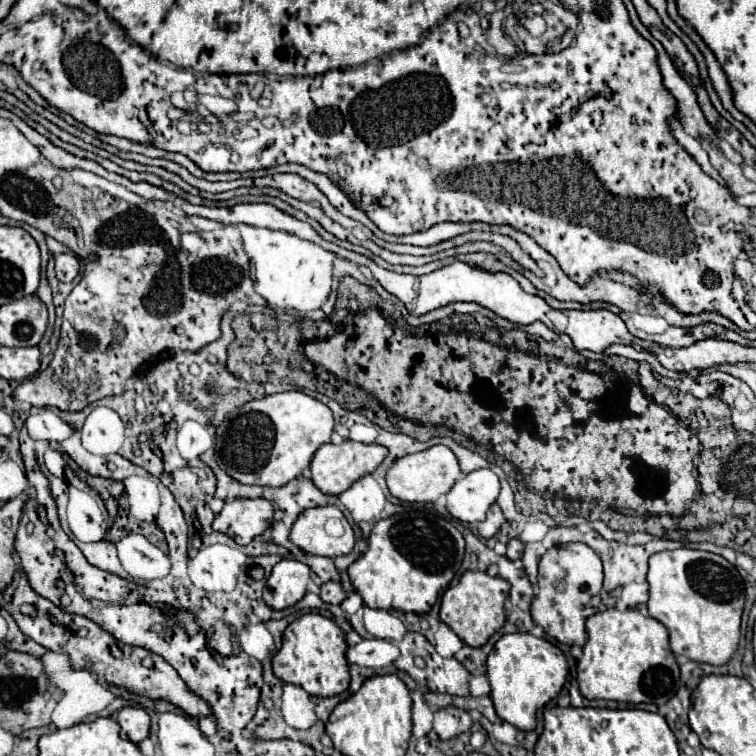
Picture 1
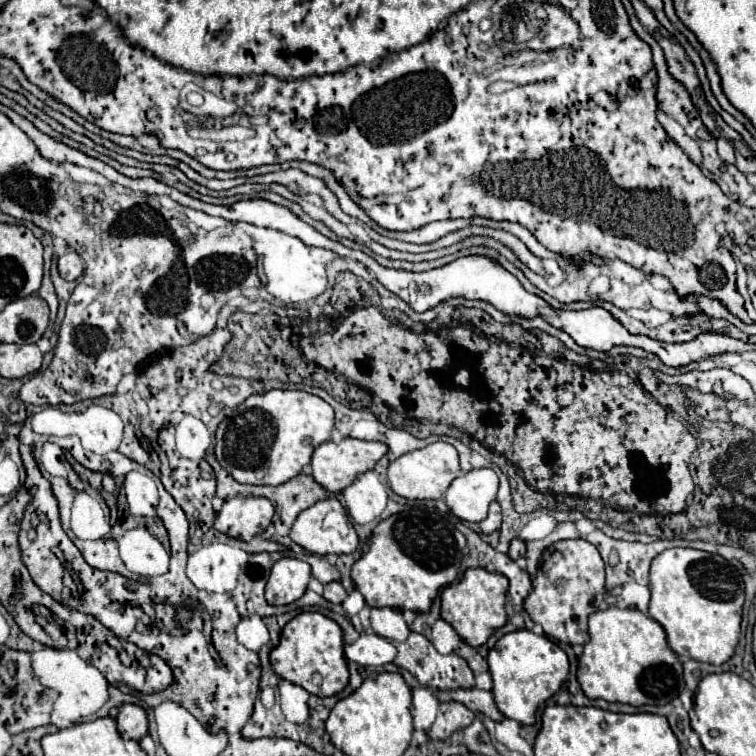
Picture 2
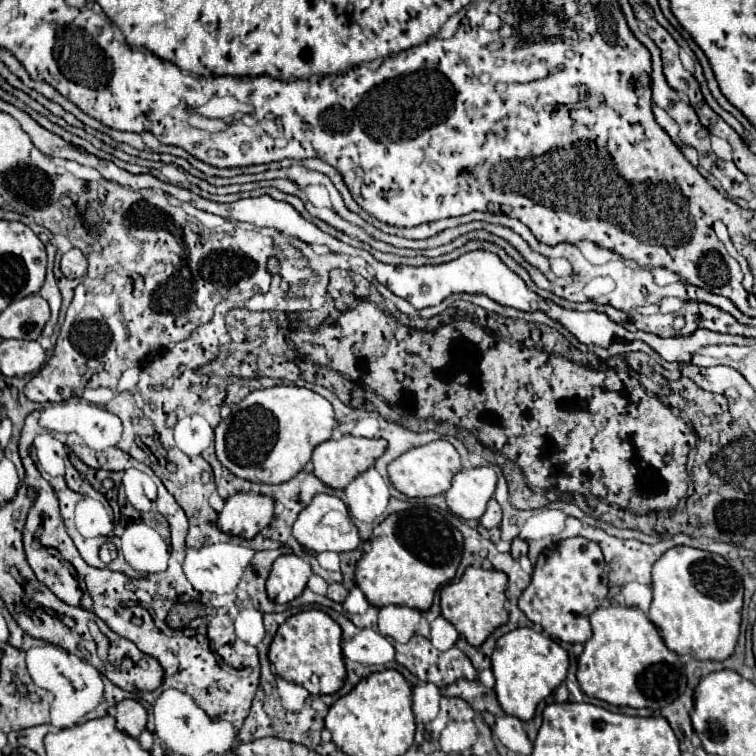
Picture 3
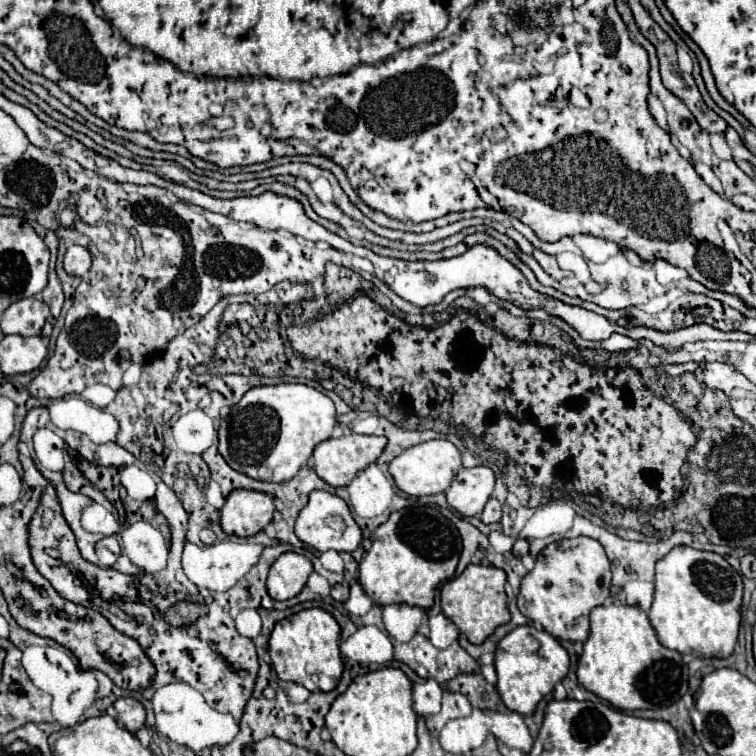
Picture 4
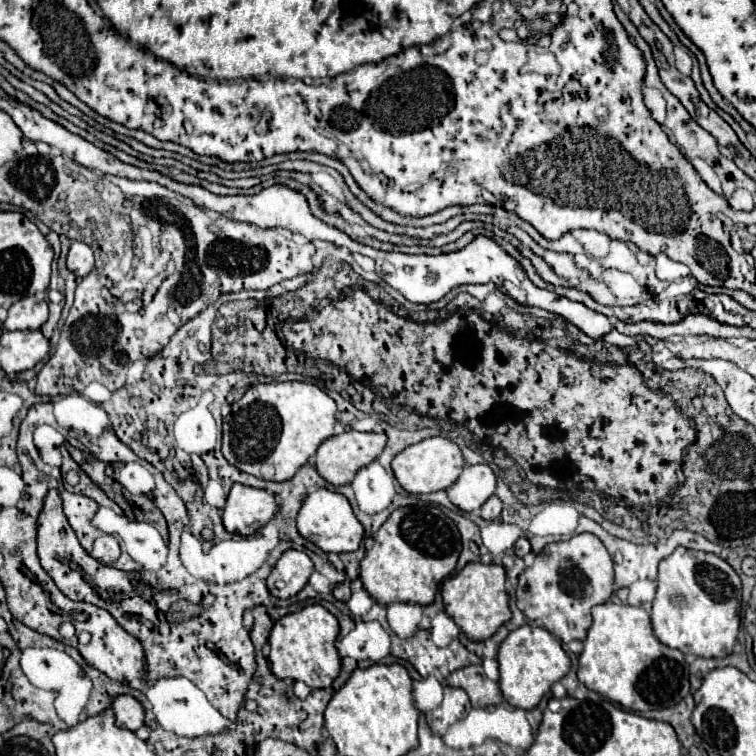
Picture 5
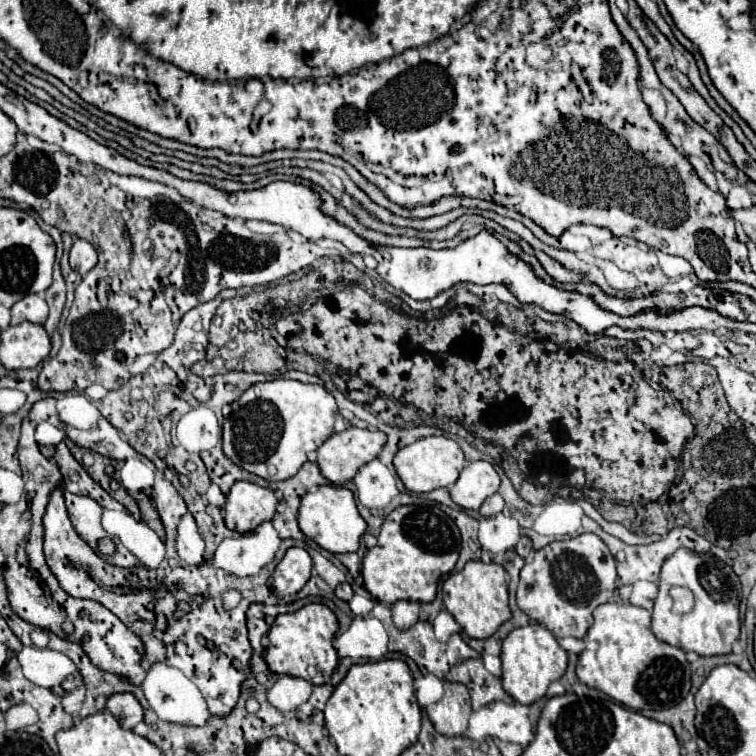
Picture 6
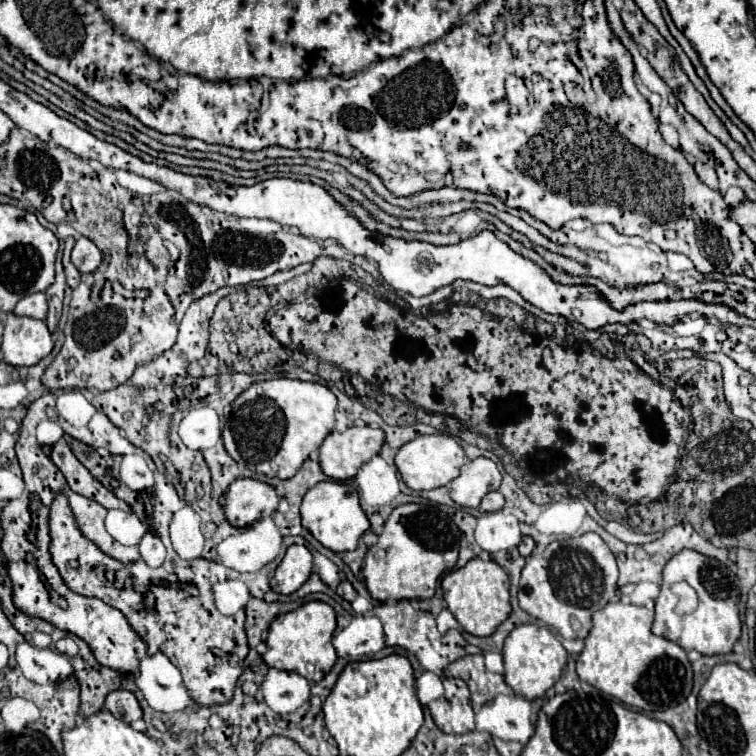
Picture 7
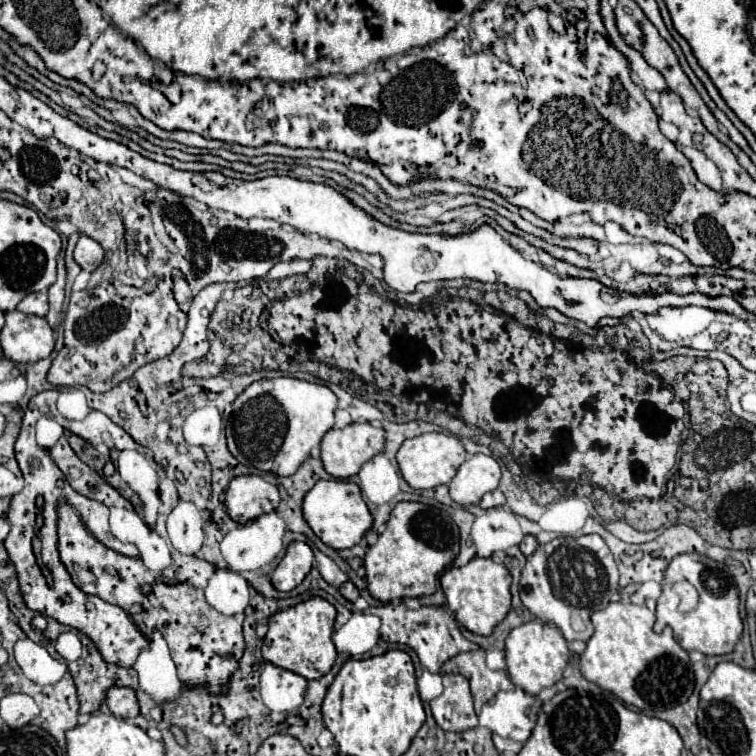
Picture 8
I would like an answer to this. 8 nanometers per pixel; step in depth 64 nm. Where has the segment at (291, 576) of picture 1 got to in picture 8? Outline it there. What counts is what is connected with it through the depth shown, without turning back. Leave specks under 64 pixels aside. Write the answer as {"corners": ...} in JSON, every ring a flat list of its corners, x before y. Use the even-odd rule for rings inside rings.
{"corners":[[290,542,284,558,272,574,272,584,280,592,294,590,314,566,314,552,306,542]]}

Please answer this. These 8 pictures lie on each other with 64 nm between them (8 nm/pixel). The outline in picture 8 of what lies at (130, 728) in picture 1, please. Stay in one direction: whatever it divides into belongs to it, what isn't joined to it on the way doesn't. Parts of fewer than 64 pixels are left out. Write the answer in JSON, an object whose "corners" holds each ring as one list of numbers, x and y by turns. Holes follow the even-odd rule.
{"corners":[[110,688,110,692,106,692,106,706,110,708,110,712,118,718,134,718,138,716,138,700,132,688]]}

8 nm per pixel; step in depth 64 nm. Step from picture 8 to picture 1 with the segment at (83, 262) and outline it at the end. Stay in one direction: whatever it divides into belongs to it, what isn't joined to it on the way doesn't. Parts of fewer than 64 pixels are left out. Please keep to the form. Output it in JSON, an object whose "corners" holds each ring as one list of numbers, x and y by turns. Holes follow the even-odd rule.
{"corners":[[74,254,56,256,56,276,60,282,74,282,78,272,80,272,80,262]]}

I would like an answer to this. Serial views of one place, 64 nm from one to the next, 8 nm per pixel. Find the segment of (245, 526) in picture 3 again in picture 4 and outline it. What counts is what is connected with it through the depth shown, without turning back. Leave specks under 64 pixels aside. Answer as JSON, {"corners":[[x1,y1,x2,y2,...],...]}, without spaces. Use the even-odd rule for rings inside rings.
{"corners":[[236,488,220,510,220,524,226,534,254,536,270,524,274,510,276,506,270,494]]}

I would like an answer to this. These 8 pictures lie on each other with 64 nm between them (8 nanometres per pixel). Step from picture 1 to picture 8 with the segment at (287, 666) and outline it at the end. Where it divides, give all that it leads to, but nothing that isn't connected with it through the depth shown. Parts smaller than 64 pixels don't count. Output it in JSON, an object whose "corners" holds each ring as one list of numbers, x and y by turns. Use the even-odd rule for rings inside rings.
{"corners":[[312,596,310,600,298,602,296,606,276,612,274,616,270,616,268,634,262,640,264,660,272,662,278,668,296,672,306,680,324,676,336,660,336,648,332,642,334,618,336,618,334,606,320,596]]}

